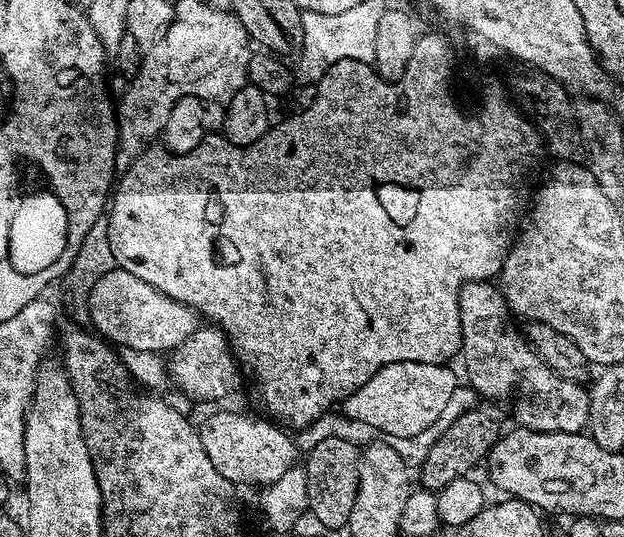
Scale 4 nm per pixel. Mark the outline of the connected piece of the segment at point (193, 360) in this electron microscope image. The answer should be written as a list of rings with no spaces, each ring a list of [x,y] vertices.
[[[213,324],[200,325],[189,340],[177,344],[177,348],[170,351],[165,369],[172,387],[175,385],[185,397],[196,398],[199,402],[225,397],[238,384],[241,375],[241,367],[226,334]]]

